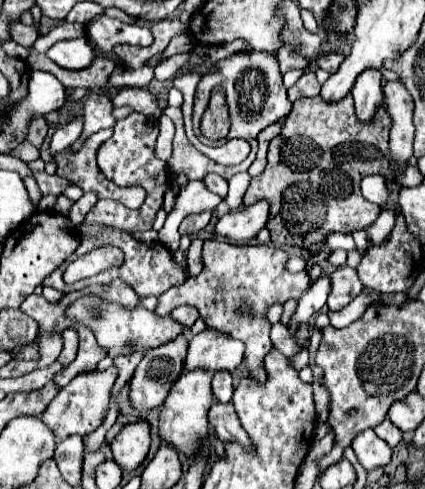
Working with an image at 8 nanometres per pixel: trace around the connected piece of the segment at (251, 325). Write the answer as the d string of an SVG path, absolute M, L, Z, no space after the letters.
M205 240L203 244L203 272L199 276L189 276L183 284L169 288L159 296L159 306L155 314L169 314L175 306L189 304L195 306L205 320L207 328L221 330L245 342L245 368L257 380L265 382L265 372L261 370L261 360L271 350L269 328L271 324L263 318L265 310L271 304L283 304L289 298L301 298L309 288L307 272L289 274L285 270L287 254L281 248L255 244L255 246L237 246L221 240Z

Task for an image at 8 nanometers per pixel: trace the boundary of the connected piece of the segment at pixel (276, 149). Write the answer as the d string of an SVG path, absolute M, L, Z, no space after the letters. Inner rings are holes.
M351 94L333 104L323 102L319 96L295 100L291 114L283 122L281 136L273 138L269 144L267 168L251 180L249 190L243 196L243 204L249 206L255 200L265 198L271 204L267 222L271 240L305 250L315 250L329 232L351 234L355 230L369 228L381 208L377 210L373 204L373 210L365 210L365 204L369 206L369 202L363 200L363 210L359 210L359 182L367 174L393 172L389 128L391 118L383 106L377 108L371 122L357 120ZM351 142L371 146L341 146Z

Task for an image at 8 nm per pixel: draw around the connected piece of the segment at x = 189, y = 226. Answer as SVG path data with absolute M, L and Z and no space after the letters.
M201 212L201 214L189 214L181 226L179 226L179 232L181 234L193 234L193 232L199 232L203 230L211 220L211 212Z

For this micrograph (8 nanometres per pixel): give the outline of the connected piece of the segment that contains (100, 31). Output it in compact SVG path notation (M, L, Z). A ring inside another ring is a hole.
M101 14L87 24L87 38L103 54L111 54L117 44L133 46L153 44L153 34L147 25L123 24L121 20L111 18L107 14Z

